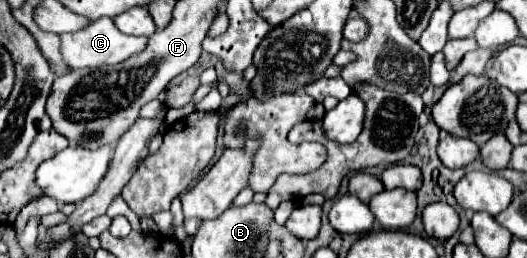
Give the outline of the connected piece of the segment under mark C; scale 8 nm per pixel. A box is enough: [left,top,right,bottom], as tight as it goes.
[61,16,147,68]

